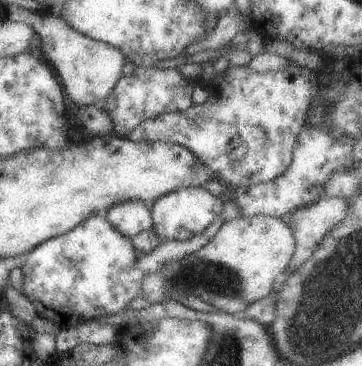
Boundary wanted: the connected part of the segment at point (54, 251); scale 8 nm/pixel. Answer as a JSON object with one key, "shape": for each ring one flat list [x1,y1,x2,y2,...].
{"shape":[[98,211,75,226,71,231,66,231,57,237,45,240,32,250,25,253,25,264,21,266,23,282,21,293,33,306,36,316,48,319,58,327,59,330,85,324,91,319,100,319,106,314,117,313,127,309,127,303,140,296,140,283,145,276,156,272,161,266,172,261,177,261,186,255,196,252,202,248,222,226,223,220,218,215,200,234,189,237,187,241,163,241,150,254,137,255,131,247,131,237,119,233,106,218,106,211]]}

